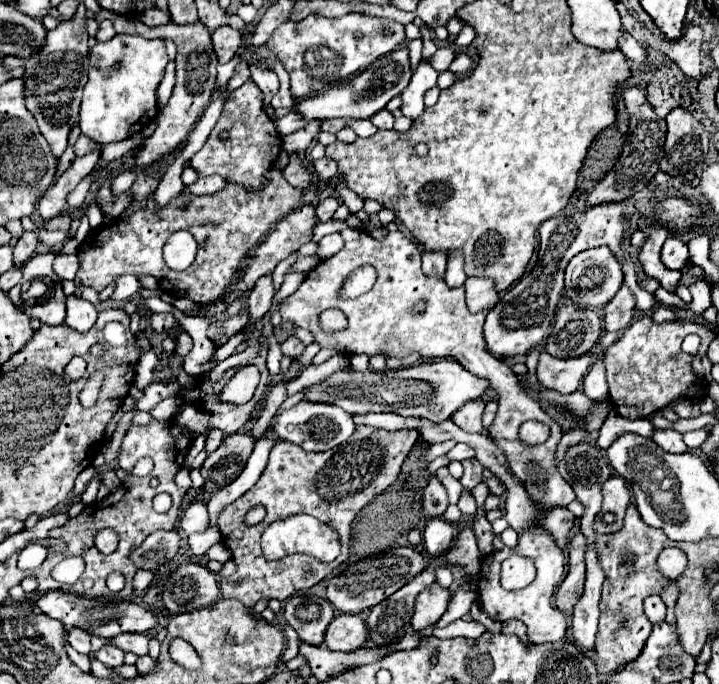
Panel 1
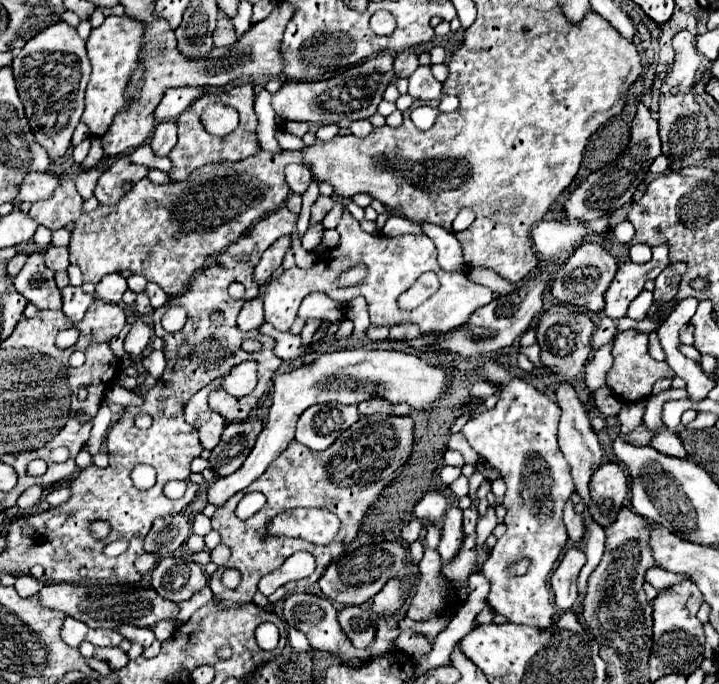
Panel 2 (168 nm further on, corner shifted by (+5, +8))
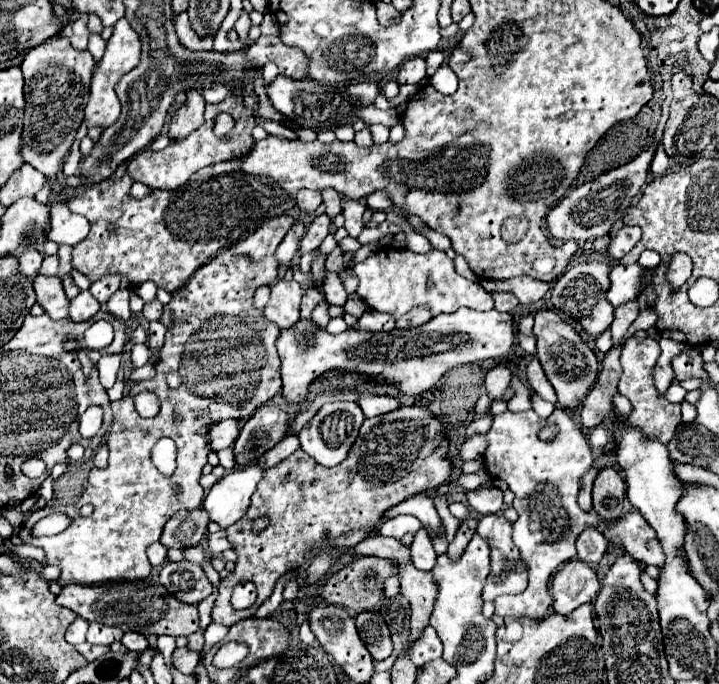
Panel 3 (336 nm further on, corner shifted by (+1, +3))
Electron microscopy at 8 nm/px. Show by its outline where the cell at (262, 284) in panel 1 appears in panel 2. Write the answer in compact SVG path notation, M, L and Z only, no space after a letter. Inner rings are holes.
M287 234L281 236L281 238L277 238L277 242L269 246L269 250L261 256L261 262L255 268L255 280L257 280L257 284L263 286L271 278L271 274L281 266L283 258L285 258L285 252L289 250L289 246L291 246L291 238Z

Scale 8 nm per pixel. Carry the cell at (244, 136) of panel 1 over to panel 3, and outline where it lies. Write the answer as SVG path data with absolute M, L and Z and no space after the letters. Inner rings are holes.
M227 97L225 101L217 103L217 105L211 105L207 103L205 105L205 123L195 129L187 139L179 141L179 143L169 143L163 151L151 151L151 149L143 149L139 155L135 155L133 159L127 161L127 173L149 185L151 189L177 189L181 185L187 183L187 179L207 167L207 165L213 165L213 163L219 163L219 161L227 161L227 159L237 159L237 157L245 157L245 153L249 153L249 149L253 147L253 137L251 137L251 129L255 127L255 117L245 109L243 105L243 97ZM217 113L229 113L233 119L235 119L235 129L223 137L223 139L217 139L211 129L213 129L213 119Z

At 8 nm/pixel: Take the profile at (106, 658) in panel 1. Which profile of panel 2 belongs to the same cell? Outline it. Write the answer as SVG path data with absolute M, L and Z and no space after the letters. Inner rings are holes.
M89 628L85 640L95 644L95 646L119 646L123 636L117 630L103 630L103 628L93 630L93 628Z

